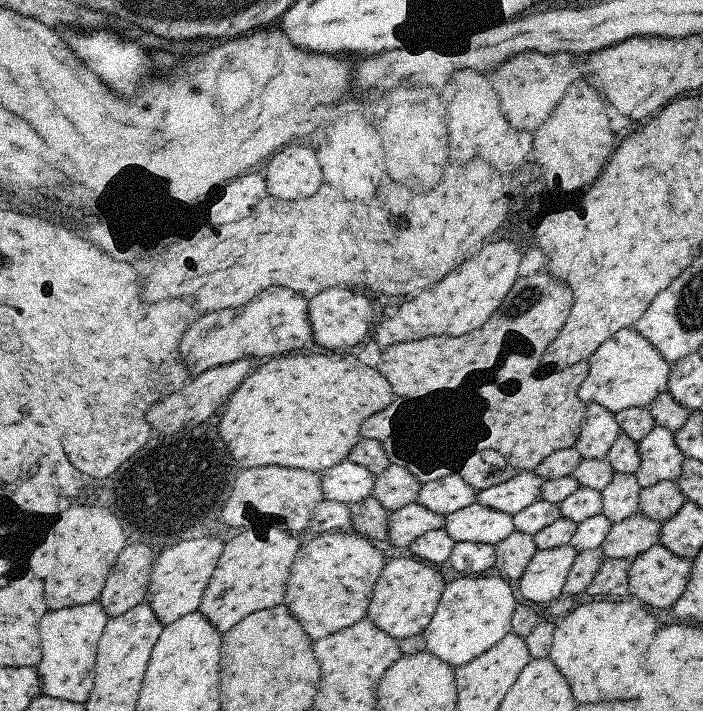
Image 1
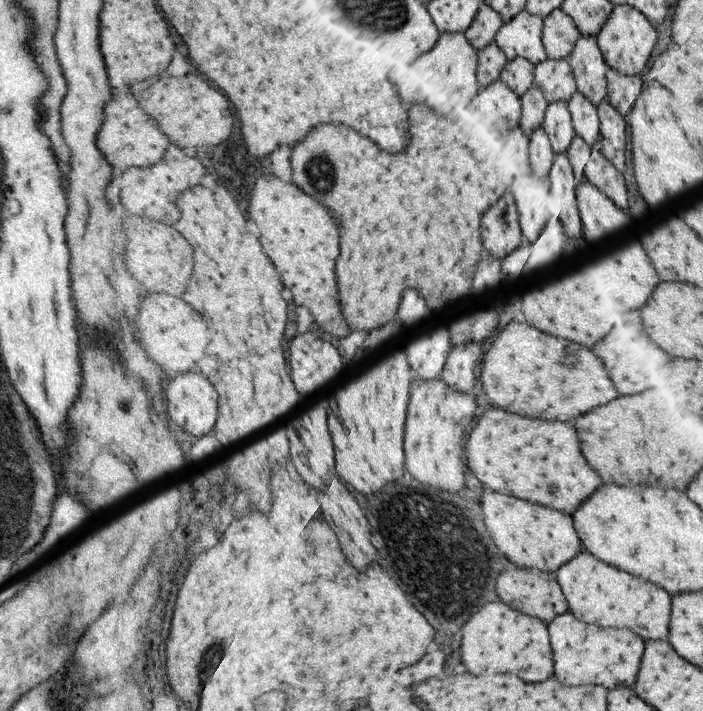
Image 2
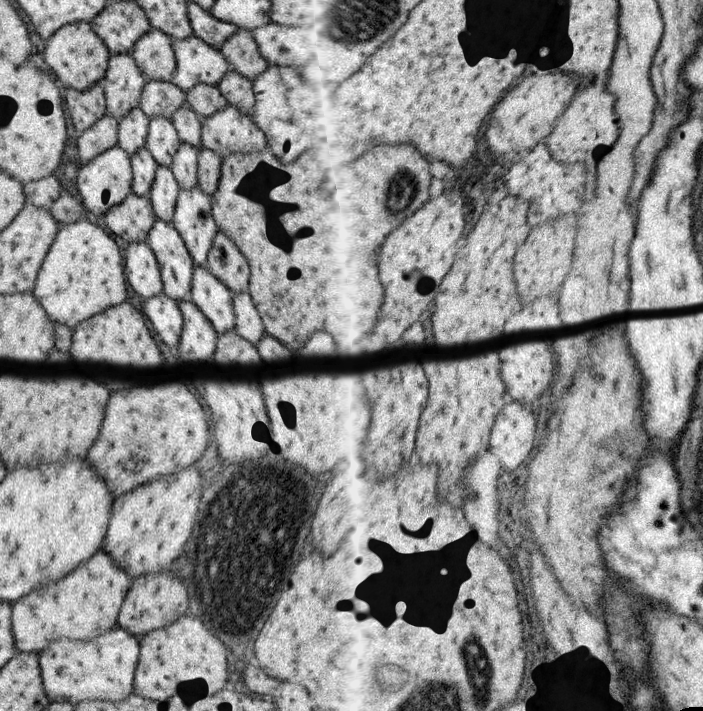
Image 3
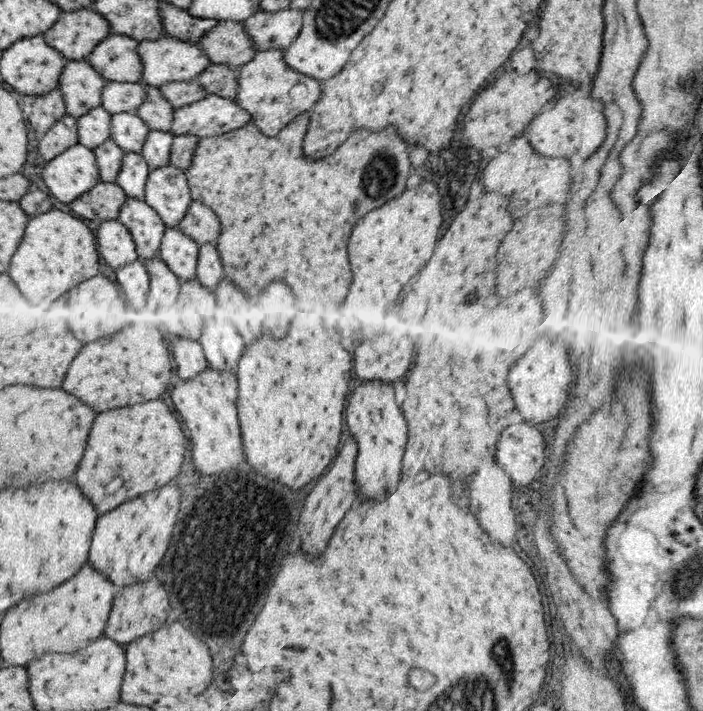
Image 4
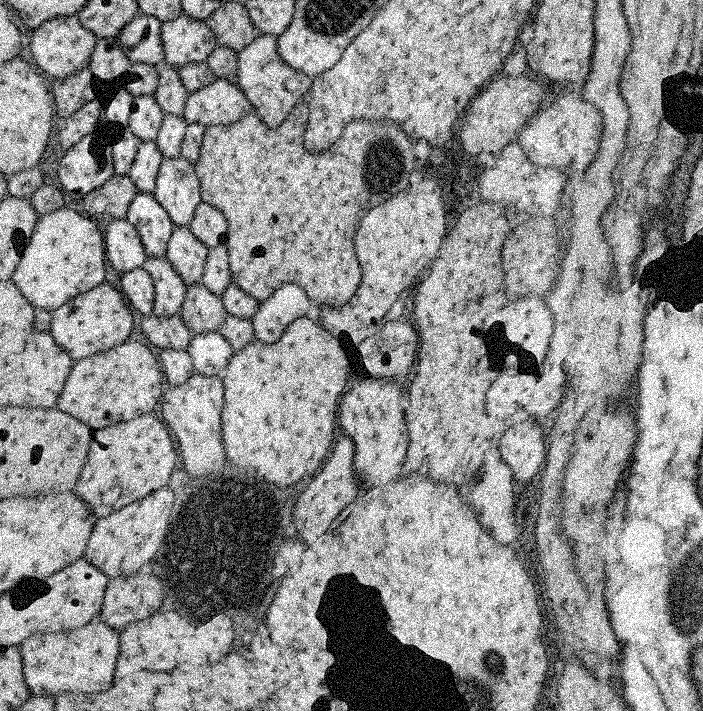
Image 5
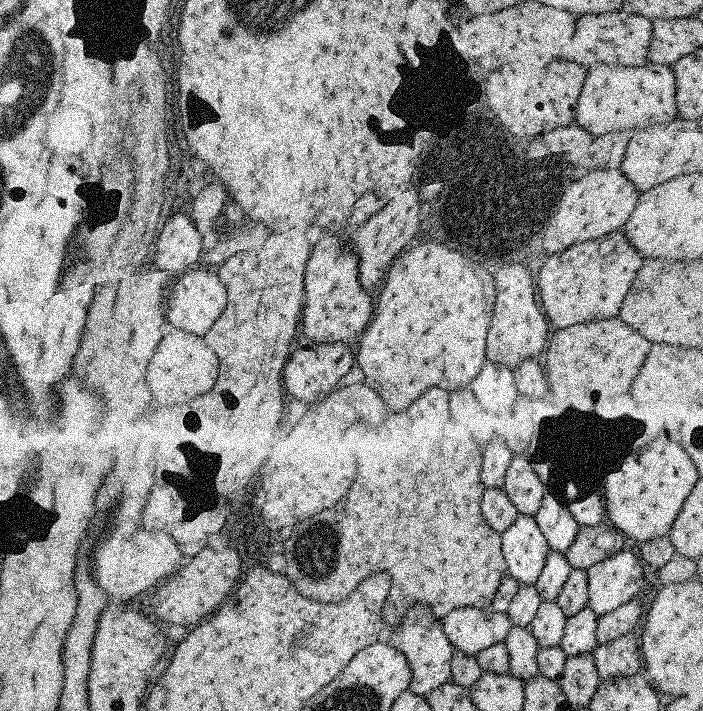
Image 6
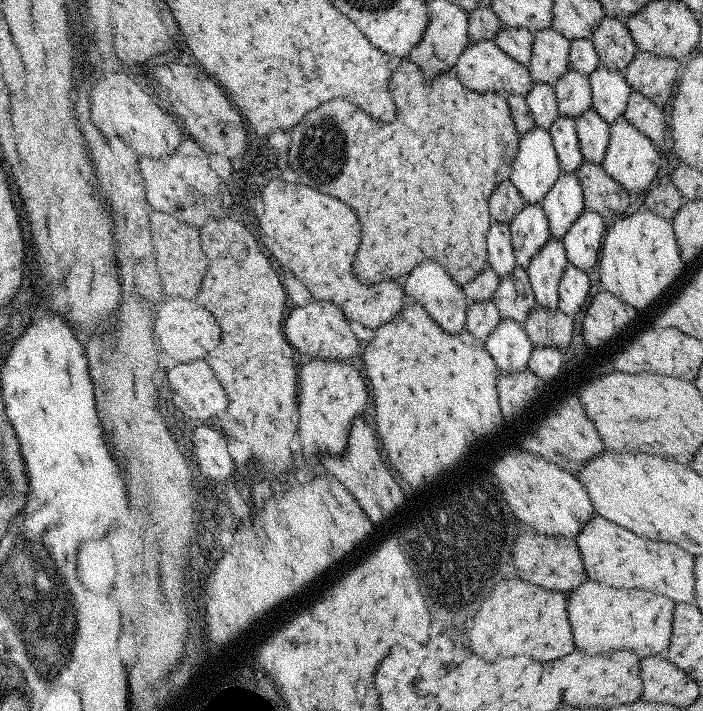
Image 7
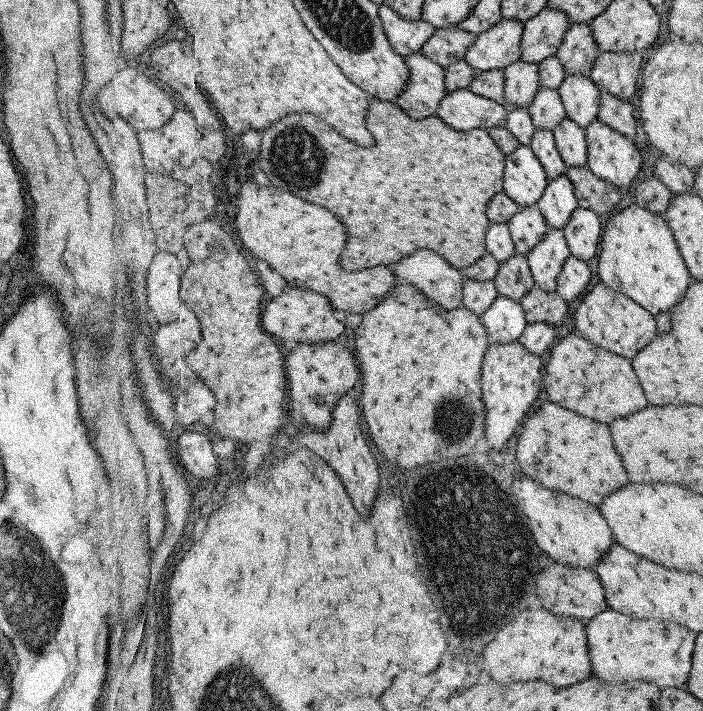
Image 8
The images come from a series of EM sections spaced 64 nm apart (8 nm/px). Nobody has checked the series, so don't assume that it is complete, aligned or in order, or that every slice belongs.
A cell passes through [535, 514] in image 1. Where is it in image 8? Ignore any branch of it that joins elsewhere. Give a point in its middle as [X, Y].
[543, 146]

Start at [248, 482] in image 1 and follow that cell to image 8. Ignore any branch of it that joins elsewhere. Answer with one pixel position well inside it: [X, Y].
[511, 379]

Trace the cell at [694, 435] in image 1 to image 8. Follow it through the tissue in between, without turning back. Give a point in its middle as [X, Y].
[486, 16]

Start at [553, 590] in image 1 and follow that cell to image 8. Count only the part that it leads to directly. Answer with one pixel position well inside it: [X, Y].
[610, 157]

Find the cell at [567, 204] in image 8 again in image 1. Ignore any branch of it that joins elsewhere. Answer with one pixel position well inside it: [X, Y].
[471, 523]

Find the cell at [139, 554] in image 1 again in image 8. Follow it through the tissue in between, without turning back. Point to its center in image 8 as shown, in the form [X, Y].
[573, 592]

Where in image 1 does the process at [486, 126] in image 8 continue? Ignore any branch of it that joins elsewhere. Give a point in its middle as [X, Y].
[597, 434]

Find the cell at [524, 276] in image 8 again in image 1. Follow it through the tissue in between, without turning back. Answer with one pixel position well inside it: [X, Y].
[395, 488]

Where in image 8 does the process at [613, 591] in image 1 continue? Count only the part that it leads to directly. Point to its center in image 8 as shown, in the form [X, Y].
[616, 73]

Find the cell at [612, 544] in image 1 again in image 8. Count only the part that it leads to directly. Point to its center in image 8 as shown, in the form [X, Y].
[577, 51]

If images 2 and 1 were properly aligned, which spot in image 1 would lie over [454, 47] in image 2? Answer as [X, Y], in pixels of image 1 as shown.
[659, 383]

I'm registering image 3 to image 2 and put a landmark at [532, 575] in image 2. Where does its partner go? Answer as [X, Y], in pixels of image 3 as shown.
[154, 583]

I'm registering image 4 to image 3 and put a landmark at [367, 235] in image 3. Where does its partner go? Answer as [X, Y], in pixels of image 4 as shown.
[346, 221]

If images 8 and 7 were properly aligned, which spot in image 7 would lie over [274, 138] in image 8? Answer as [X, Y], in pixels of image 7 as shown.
[304, 130]

